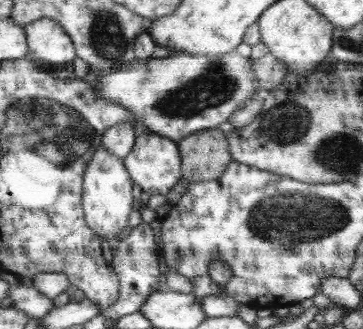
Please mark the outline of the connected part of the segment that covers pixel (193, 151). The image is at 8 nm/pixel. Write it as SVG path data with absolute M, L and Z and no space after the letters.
M220 128L190 134L177 144L181 155L182 179L167 195L167 201L172 205L192 183L219 179L232 161L228 140Z

